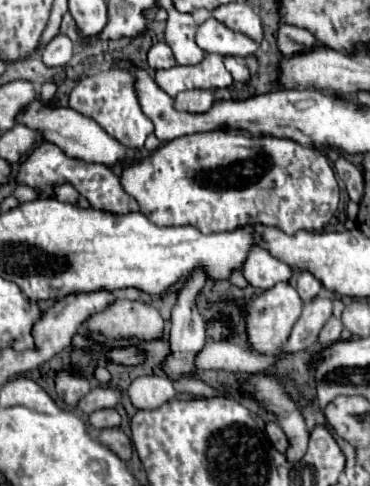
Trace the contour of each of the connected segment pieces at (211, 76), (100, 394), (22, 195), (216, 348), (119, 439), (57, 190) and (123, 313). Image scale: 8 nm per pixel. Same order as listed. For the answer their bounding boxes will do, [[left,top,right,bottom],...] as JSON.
[[154,53,234,97],[78,387,122,413],[14,185,40,203],[196,341,278,371],[98,429,132,461],[54,183,78,203],[84,299,164,341]]

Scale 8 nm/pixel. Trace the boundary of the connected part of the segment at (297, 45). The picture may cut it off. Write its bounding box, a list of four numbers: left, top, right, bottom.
[278,25,318,55]

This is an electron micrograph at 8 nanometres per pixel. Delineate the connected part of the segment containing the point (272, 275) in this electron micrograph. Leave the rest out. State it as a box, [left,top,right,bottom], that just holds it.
[242,247,292,289]

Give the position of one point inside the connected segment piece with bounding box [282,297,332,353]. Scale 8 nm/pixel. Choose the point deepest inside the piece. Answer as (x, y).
(304, 334)

